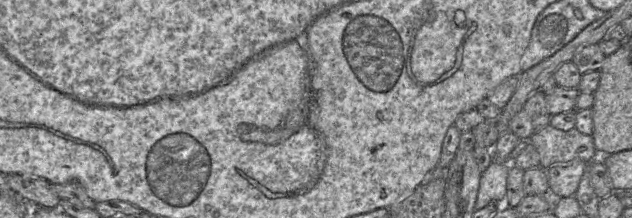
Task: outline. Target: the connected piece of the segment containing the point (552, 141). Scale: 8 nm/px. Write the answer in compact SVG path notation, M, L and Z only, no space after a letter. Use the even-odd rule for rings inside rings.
M551 125L543 127L529 138L540 157L540 167L548 169L557 164L568 164L573 160L591 163L600 155L592 135L585 135L575 127L569 131Z

